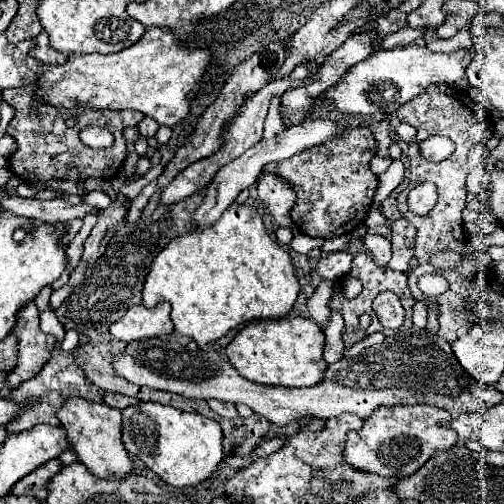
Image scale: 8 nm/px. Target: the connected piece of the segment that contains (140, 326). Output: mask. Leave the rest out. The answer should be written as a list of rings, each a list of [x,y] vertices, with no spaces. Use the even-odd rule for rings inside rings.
[[[159,303],[153,309],[143,305],[131,307],[117,323],[111,325],[111,335],[121,341],[137,341],[145,337],[161,337],[173,333],[173,323],[169,319],[171,305]]]

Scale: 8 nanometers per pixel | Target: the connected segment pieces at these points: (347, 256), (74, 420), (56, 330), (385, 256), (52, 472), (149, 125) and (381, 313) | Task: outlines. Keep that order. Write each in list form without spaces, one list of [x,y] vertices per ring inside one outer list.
[[[347,251],[323,253],[317,261],[317,273],[325,281],[335,281],[335,277],[343,277],[347,271],[351,271],[351,259],[353,255]]]
[[[69,399],[57,413],[61,425],[69,433],[69,441],[79,455],[79,461],[89,467],[93,475],[99,479],[123,479],[125,475],[131,475],[135,465],[129,457],[129,453],[123,447],[121,441],[121,411],[113,409],[105,403],[91,403],[85,399]]]
[[[51,309],[41,313],[41,331],[47,335],[53,335],[59,343],[65,339],[65,327],[59,323],[57,315]]]
[[[363,235],[361,237],[363,245],[367,247],[367,251],[373,255],[375,263],[381,265],[381,267],[387,267],[389,263],[389,255],[391,255],[391,249],[389,249],[389,241],[383,237],[383,235]]]
[[[53,459],[53,461],[45,463],[45,465],[41,465],[39,469],[29,473],[27,477],[23,477],[13,487],[11,493],[15,493],[15,495],[21,495],[21,493],[23,495],[31,495],[31,497],[39,499],[41,503],[45,503],[45,499],[47,499],[47,485],[49,485],[51,477],[55,477],[61,471],[61,467],[63,467],[63,463],[59,459]]]
[[[143,117],[143,121],[137,125],[137,129],[139,129],[139,135],[141,137],[153,137],[155,133],[157,133],[157,129],[159,129],[159,123],[157,121],[153,121],[153,119],[149,119],[149,117]]]
[[[377,295],[373,311],[385,329],[399,329],[403,325],[403,307],[397,295]]]

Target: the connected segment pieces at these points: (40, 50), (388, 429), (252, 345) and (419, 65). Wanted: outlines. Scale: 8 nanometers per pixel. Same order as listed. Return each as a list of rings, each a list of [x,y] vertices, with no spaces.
[[[45,31],[37,35],[37,47],[31,51],[31,55],[33,55],[35,59],[43,61],[43,63],[49,63],[49,65],[51,65],[51,63],[53,63],[53,65],[63,65],[63,63],[67,61],[67,55],[55,51],[55,49],[51,47],[49,37],[47,37]]]
[[[431,405],[379,407],[369,415],[359,431],[347,433],[345,463],[357,471],[383,477],[407,477],[421,469],[437,451],[447,451],[457,443],[457,433],[445,427],[445,411]]]
[[[285,317],[245,325],[227,345],[229,363],[237,373],[253,383],[281,387],[309,387],[323,379],[327,363],[323,359],[325,335],[313,319]]]
[[[407,45],[397,49],[373,51],[365,61],[353,65],[337,85],[325,91],[321,105],[333,105],[343,113],[395,113],[401,105],[417,97],[431,83],[445,83],[457,89],[469,89],[465,79],[465,67],[473,59],[469,49],[457,49],[451,53],[433,53],[419,45]]]

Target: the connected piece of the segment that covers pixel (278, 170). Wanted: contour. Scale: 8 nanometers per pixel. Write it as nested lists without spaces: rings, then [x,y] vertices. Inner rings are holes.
[[[365,125],[353,127],[349,135],[343,135],[341,139],[333,139],[333,143],[323,143],[321,147],[311,147],[309,151],[301,151],[289,159],[283,159],[281,163],[269,163],[263,167],[263,173],[279,175],[285,181],[289,181],[297,193],[297,201],[293,207],[293,223],[311,237],[339,237],[345,233],[355,231],[367,217],[371,205],[373,205],[373,195],[379,185],[377,175],[369,169],[369,161],[377,155],[377,143],[373,139],[373,133]]]

